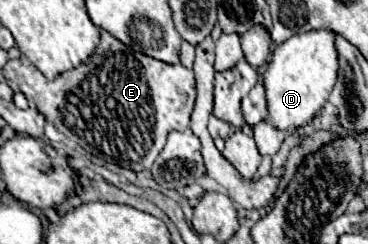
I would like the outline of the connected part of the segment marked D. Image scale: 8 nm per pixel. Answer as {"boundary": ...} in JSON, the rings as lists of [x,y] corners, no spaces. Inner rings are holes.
{"boundary":[[[330,29],[296,33],[288,41],[280,43],[270,55],[270,63],[264,71],[268,121],[284,131],[292,131],[296,127],[306,125],[326,103],[336,83],[336,69],[338,69],[336,33]]]}

